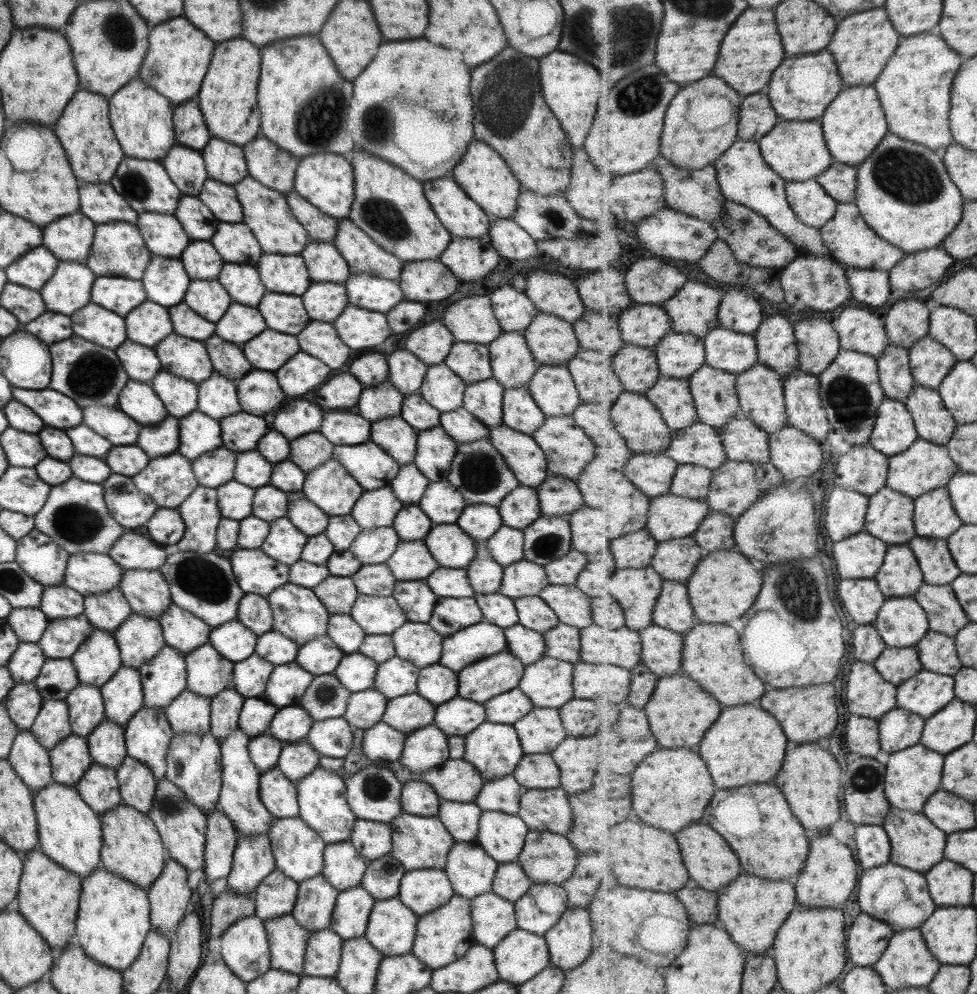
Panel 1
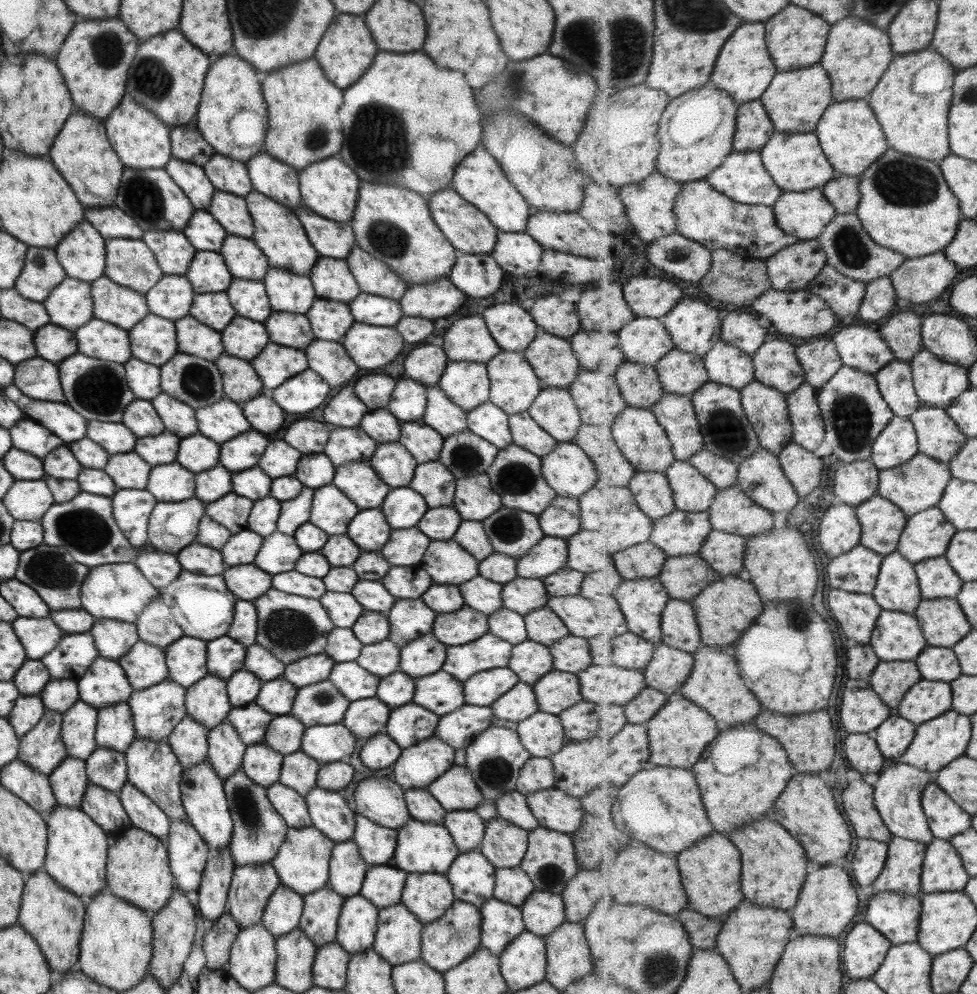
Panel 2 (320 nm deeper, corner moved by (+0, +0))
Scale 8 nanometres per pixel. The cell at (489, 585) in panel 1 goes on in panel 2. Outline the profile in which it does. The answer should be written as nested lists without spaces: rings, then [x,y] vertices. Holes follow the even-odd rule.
[[[475,576],[461,584],[460,590],[464,606],[485,616],[502,609],[502,586],[489,580]]]

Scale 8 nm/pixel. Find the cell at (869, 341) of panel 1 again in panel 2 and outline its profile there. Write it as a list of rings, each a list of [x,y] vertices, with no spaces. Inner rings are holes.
[[[865,325],[844,326],[834,334],[832,340],[845,366],[873,375],[897,359],[879,329],[869,329]]]

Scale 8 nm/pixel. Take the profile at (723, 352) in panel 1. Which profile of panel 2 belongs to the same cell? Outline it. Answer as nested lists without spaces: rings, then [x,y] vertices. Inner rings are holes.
[[[722,338],[704,359],[713,382],[741,390],[756,380],[753,357]]]

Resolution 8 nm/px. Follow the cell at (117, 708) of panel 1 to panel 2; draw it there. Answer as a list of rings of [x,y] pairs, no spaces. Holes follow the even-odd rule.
[[[126,702],[96,709],[94,741],[99,748],[125,752],[134,739],[134,724]]]

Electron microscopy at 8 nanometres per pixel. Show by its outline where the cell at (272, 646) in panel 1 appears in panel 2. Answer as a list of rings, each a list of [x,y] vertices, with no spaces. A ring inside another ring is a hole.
[[[257,643],[246,647],[243,669],[248,670],[262,683],[282,677],[284,668],[285,665],[280,660]]]

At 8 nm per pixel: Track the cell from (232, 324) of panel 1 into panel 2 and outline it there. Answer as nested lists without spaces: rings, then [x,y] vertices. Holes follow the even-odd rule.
[[[237,315],[220,334],[224,353],[248,363],[269,343],[263,323]]]

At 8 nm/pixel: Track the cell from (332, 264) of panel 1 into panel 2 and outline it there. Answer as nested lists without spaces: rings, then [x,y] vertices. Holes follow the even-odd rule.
[[[318,257],[308,277],[319,299],[336,300],[349,305],[359,296],[358,284],[344,260]]]

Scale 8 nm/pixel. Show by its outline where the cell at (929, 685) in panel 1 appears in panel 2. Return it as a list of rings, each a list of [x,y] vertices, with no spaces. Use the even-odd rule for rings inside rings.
[[[922,679],[907,692],[898,714],[916,725],[938,718],[953,708],[951,683]]]

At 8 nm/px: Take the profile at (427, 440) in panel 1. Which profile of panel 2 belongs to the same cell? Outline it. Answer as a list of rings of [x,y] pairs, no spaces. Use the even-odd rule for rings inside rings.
[[[432,460],[415,467],[408,487],[421,496],[428,509],[450,506],[456,489],[456,478],[438,460]]]

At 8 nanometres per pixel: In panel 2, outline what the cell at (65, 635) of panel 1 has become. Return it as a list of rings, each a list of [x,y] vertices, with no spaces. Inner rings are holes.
[[[88,632],[64,633],[55,648],[40,658],[40,661],[47,669],[51,680],[77,682],[97,657],[93,637]]]

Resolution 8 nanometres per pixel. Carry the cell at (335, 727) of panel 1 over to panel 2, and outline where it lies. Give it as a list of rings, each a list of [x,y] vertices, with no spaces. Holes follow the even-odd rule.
[[[341,723],[304,727],[300,751],[320,764],[337,762],[355,750],[355,737]]]

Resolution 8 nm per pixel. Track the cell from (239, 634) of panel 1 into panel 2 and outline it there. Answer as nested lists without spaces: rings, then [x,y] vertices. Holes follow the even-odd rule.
[[[227,635],[207,641],[207,673],[226,682],[235,672],[243,669],[245,649]]]

